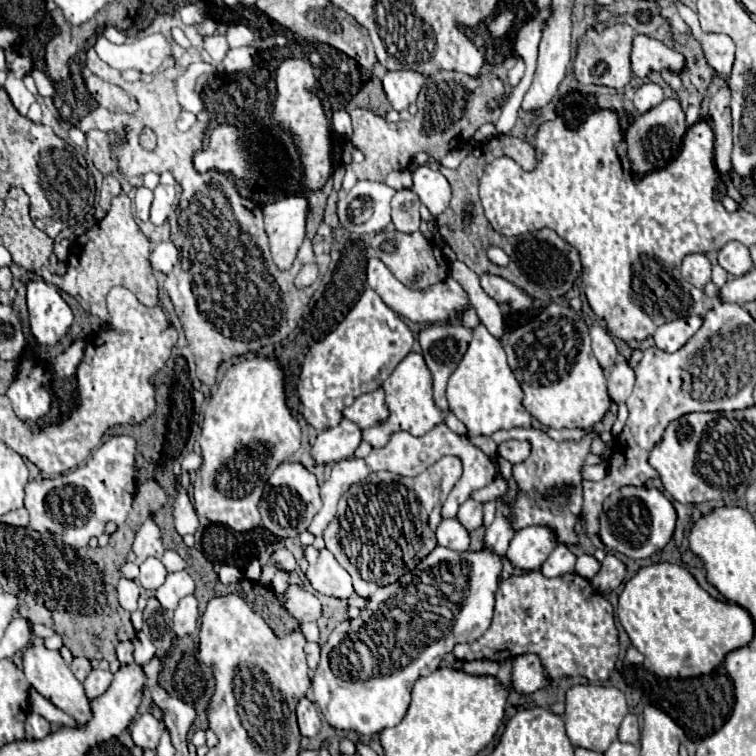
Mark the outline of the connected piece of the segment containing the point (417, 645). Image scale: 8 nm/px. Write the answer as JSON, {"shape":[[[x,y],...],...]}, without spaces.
{"shape":[[[436,545],[436,549],[416,565],[414,575],[404,575],[392,585],[378,587],[376,595],[372,595],[360,611],[360,617],[340,623],[322,647],[322,659],[312,679],[312,695],[326,721],[334,729],[348,729],[362,735],[380,733],[386,727],[398,725],[408,711],[414,681],[436,671],[456,643],[476,641],[490,627],[498,577],[504,567],[502,561],[504,557],[488,547],[478,551],[452,551]]]}

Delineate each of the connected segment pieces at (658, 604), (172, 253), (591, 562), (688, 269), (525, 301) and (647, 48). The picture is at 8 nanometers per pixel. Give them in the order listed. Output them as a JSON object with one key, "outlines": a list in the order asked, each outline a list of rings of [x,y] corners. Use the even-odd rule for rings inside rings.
{"outlines":[[[[654,563],[654,565],[640,567],[640,569],[632,575],[632,579],[626,581],[626,585],[624,585],[624,589],[622,589],[620,597],[618,597],[618,609],[616,609],[616,611],[618,611],[618,621],[620,621],[620,625],[624,627],[624,631],[628,633],[632,645],[644,655],[644,661],[642,661],[644,669],[650,671],[650,673],[654,673],[654,675],[658,675],[658,677],[698,677],[698,675],[706,675],[706,673],[710,673],[712,669],[716,669],[716,667],[722,663],[722,659],[724,659],[730,651],[734,651],[734,649],[738,649],[738,647],[744,647],[744,645],[750,643],[750,639],[754,637],[754,623],[752,623],[750,613],[748,613],[744,607],[738,607],[736,603],[716,601],[714,597],[710,597],[710,595],[696,583],[696,579],[694,579],[684,567],[672,565],[672,563]]],[[[164,241],[164,243],[156,245],[154,251],[150,253],[152,269],[162,271],[162,273],[170,273],[172,267],[176,265],[176,261],[178,261],[178,249],[174,247],[172,241]]],[[[580,555],[576,561],[576,573],[584,579],[592,579],[600,571],[600,563],[592,555]]],[[[692,253],[692,255],[684,257],[684,261],[682,261],[682,277],[686,281],[690,281],[694,287],[704,289],[704,285],[710,283],[710,273],[712,273],[712,265],[710,265],[706,255]]],[[[484,273],[480,275],[480,283],[482,289],[498,303],[506,303],[512,309],[528,309],[534,303],[534,297],[530,297],[528,293],[524,293],[520,287],[516,287],[514,283],[498,277],[498,275],[490,275]]],[[[636,35],[634,37],[634,47],[632,47],[632,71],[636,77],[648,77],[652,71],[672,71],[672,73],[680,73],[686,67],[686,57],[682,53],[678,53],[676,49],[664,45],[658,39],[646,37],[646,35]]]]}

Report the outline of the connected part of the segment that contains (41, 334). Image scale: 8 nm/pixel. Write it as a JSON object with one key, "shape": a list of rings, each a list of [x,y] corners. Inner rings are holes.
{"shape":[[[28,281],[26,289],[32,345],[56,345],[74,323],[70,305],[62,299],[58,287],[44,281]]]}

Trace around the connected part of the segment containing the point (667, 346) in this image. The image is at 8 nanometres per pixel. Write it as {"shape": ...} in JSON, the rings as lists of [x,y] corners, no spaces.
{"shape":[[[698,315],[692,317],[682,317],[670,323],[664,323],[662,327],[658,327],[658,331],[654,333],[654,341],[656,347],[662,351],[678,351],[702,325],[702,319]]]}

